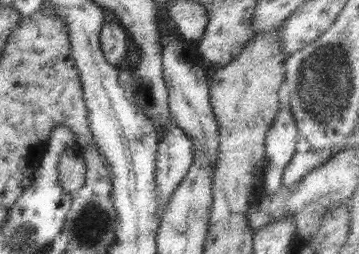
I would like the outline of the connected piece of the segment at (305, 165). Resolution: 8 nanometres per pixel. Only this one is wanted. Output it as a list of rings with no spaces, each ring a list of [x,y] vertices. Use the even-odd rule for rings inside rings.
[[[299,135],[295,148],[296,153],[294,153],[292,161],[284,169],[282,177],[282,185],[286,189],[292,189],[292,185],[298,185],[304,176],[319,167],[326,159],[338,153],[338,151],[332,151],[332,149],[324,149],[324,151],[316,153],[316,151],[310,149],[308,141],[302,135]]]

